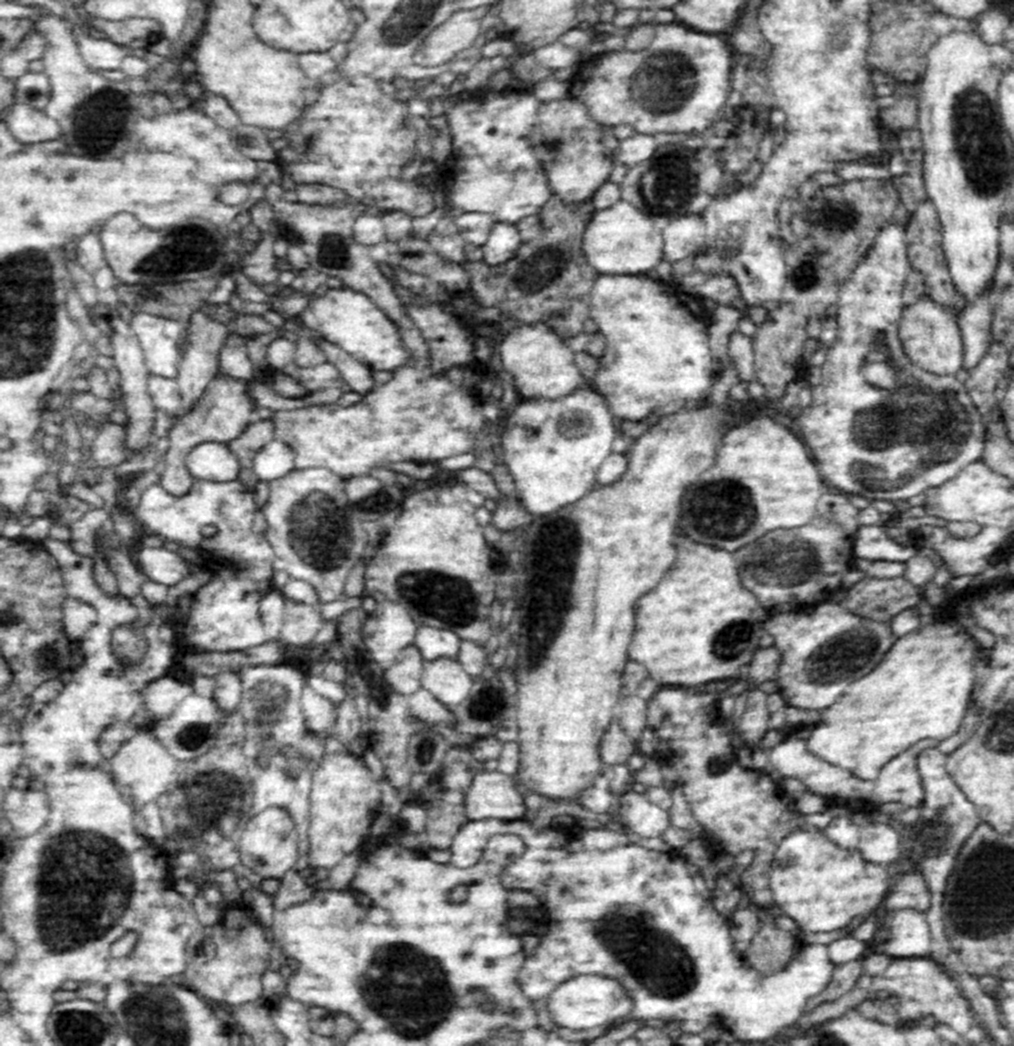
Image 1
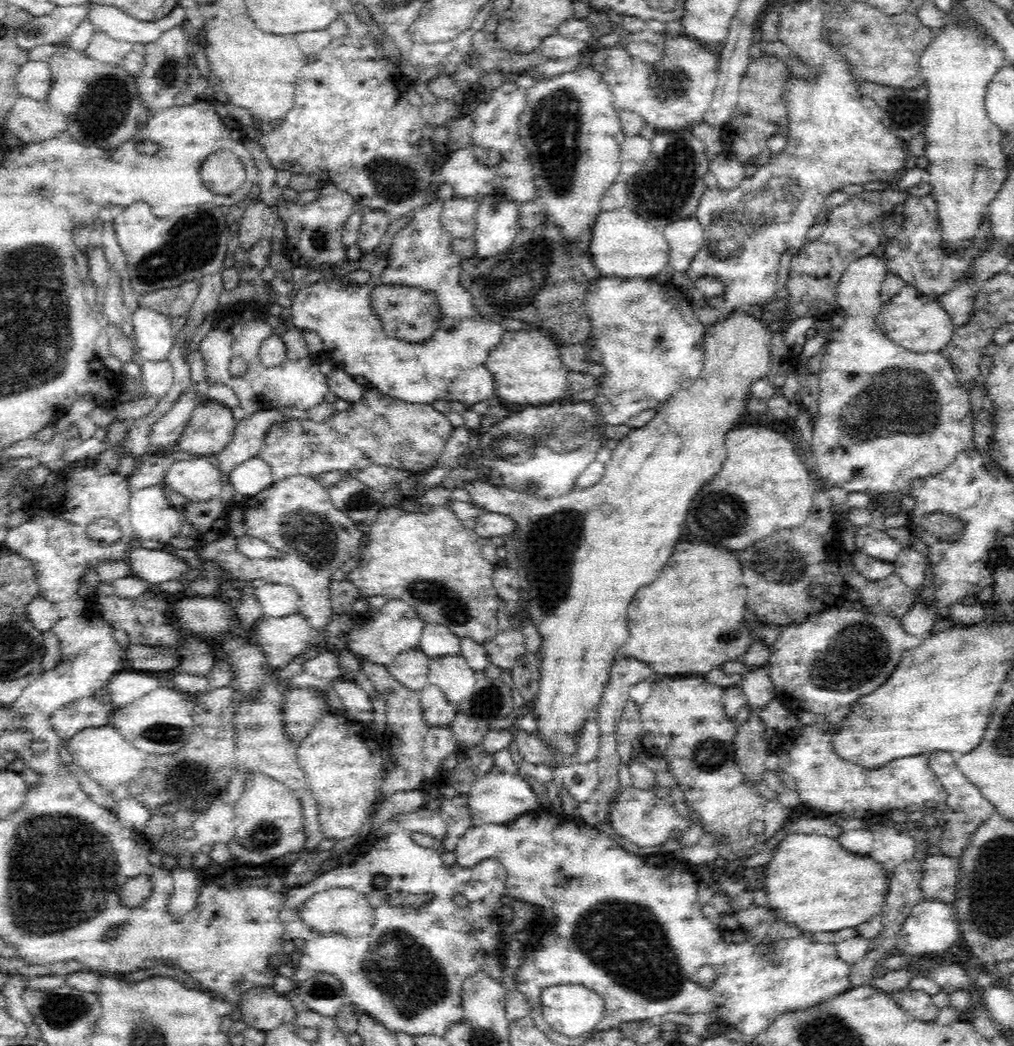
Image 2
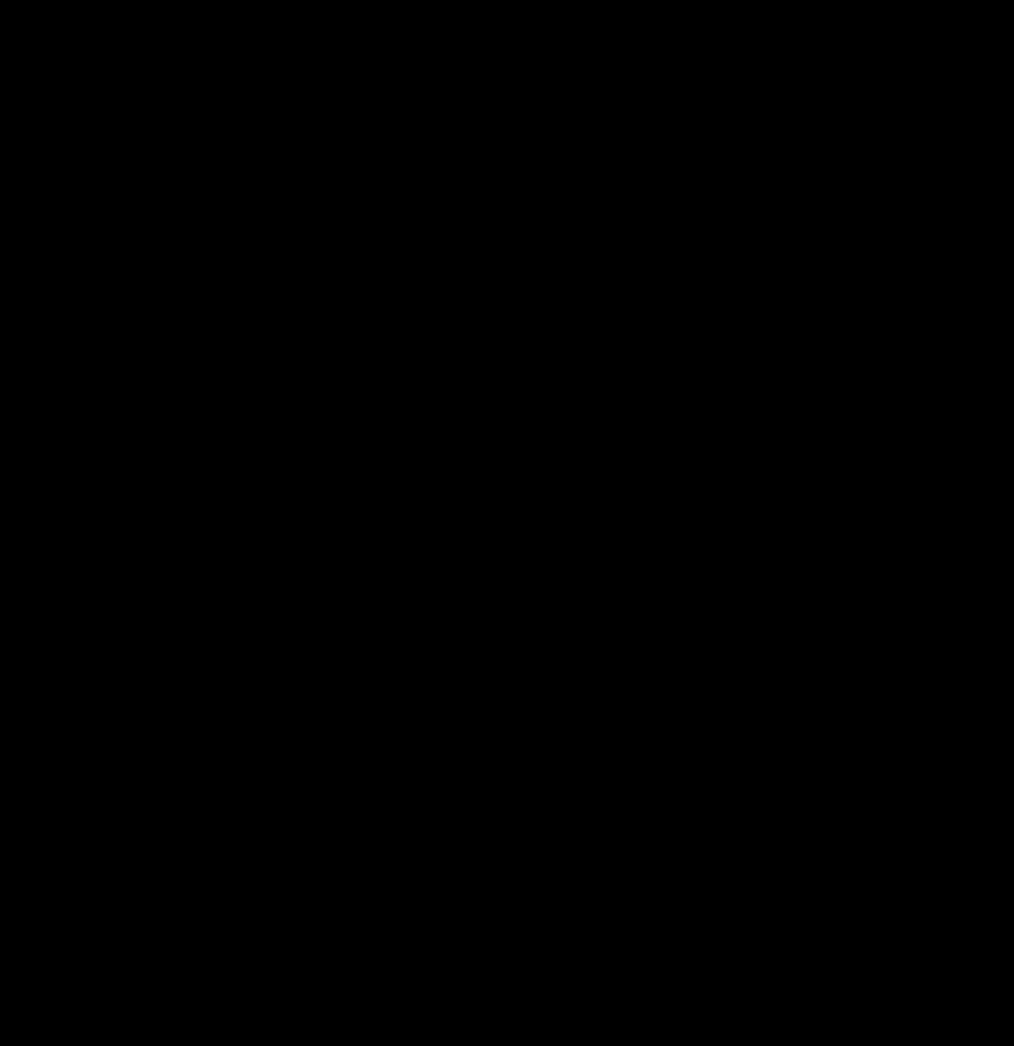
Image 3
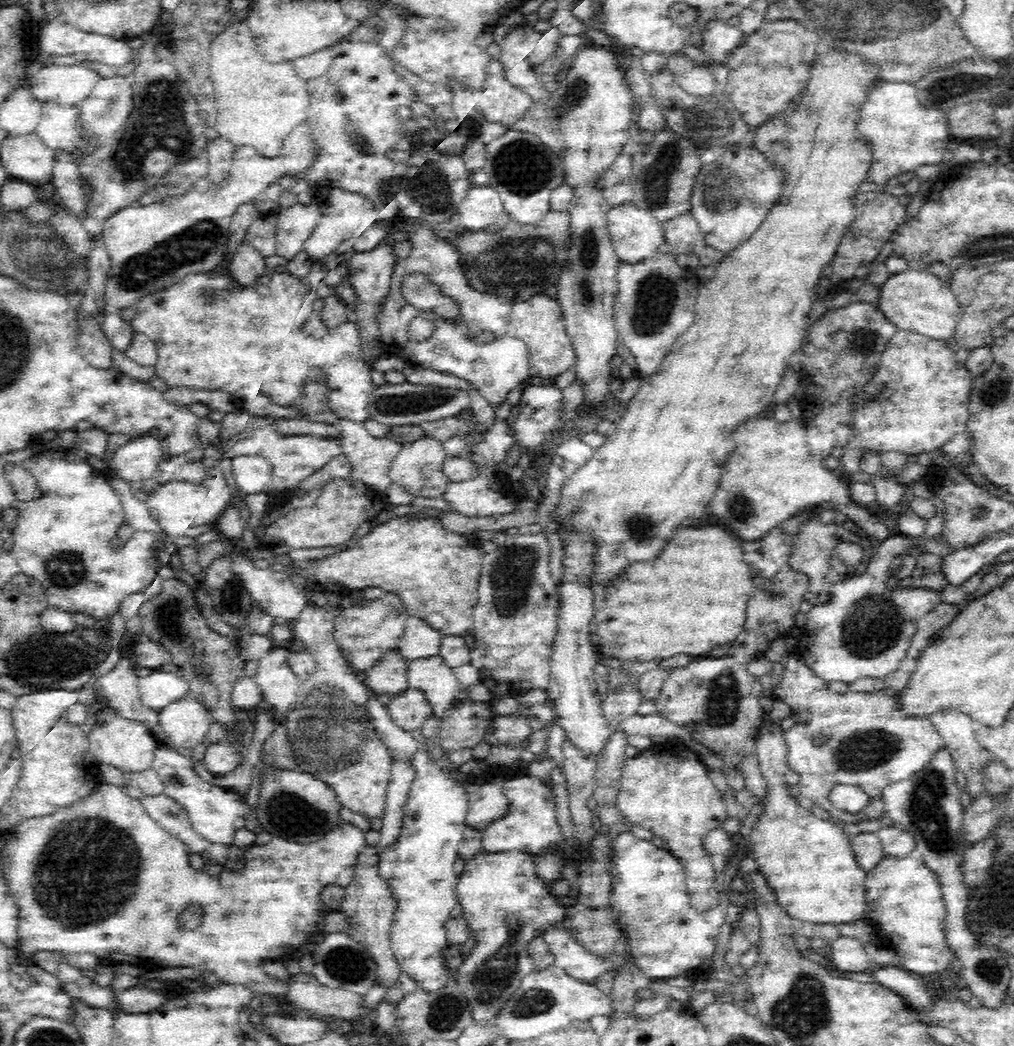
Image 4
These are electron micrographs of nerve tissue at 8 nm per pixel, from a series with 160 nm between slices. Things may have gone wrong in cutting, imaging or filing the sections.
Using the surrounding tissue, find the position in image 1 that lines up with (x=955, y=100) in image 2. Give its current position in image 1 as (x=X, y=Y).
(x=961, y=81)

